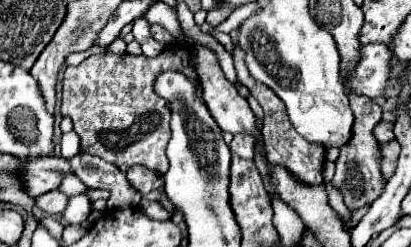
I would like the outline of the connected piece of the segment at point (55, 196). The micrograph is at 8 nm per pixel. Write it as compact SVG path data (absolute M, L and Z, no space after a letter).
M52 190L48 194L42 194L36 198L36 206L40 206L46 214L52 214L52 216L58 216L66 210L68 206L68 196L60 190Z

